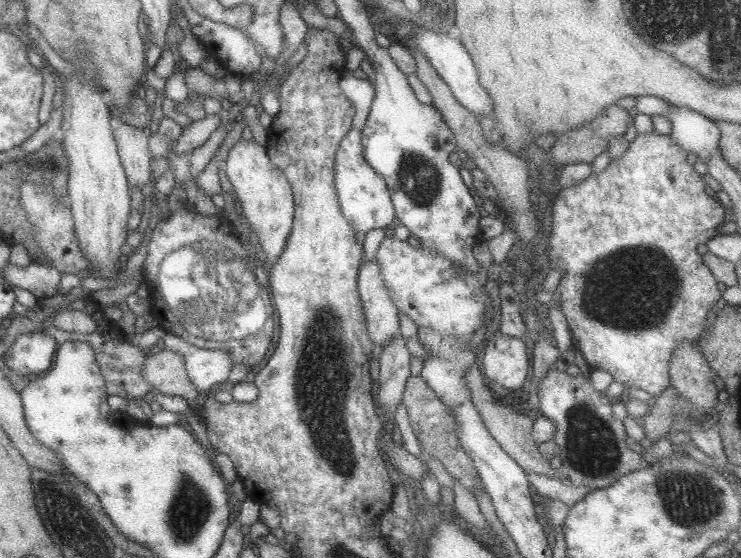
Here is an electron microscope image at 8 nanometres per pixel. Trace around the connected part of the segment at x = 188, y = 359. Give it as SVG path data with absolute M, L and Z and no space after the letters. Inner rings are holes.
M169 333L165 334L162 341L164 348L183 356L187 378L193 382L198 392L211 388L213 384L225 382L234 365L229 346L225 350L201 348Z

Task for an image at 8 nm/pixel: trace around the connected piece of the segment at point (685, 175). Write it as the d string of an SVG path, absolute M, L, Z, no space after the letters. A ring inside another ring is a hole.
M654 130L636 134L633 140L628 142L625 153L619 159L610 161L603 171L589 174L585 180L577 182L574 186L561 188L553 198L551 221L547 222L551 224L551 233L544 254L549 263L546 269L561 269L561 278L556 286L560 294L559 308L571 331L575 350L581 352L592 370L608 372L612 380L623 384L625 389L628 386L635 386L639 390L645 390L653 399L665 386L670 386L669 358L673 356L673 350L683 340L691 342L702 335L705 315L711 309L713 302L720 298L717 279L702 262L702 256L697 254L696 248L698 244L705 245L715 235L717 226L725 222L725 207L717 198L705 194L701 170L697 165L688 164L685 160L687 154L671 140L669 135L661 135Z

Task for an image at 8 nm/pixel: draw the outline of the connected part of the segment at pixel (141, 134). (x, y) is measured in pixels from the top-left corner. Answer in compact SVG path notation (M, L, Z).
M122 123L112 130L117 154L124 168L128 187L147 191L151 182L149 172L149 136L144 129Z

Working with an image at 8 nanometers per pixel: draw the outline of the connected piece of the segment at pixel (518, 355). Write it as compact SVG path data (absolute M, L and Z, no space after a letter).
M498 330L486 342L481 364L486 381L493 380L508 390L521 391L529 366L525 343L522 339L501 334Z

